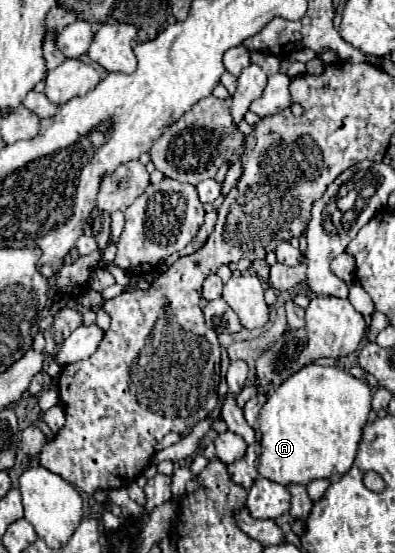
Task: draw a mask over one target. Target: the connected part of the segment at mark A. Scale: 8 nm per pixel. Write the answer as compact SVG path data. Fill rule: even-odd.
M309 364L269 394L261 410L259 474L277 484L307 484L317 478L343 476L361 444L361 432L371 412L371 388L339 366Z

